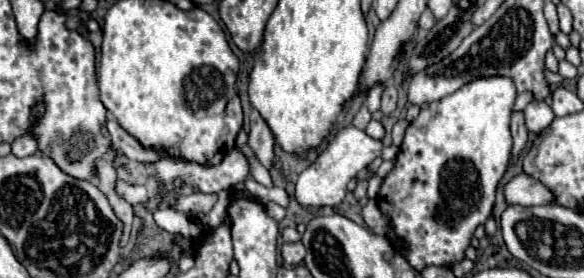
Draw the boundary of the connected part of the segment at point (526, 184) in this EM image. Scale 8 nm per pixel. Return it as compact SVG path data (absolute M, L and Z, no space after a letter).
M527 174L513 176L503 186L503 194L507 204L519 204L519 206L543 206L553 202L553 194L539 180Z

